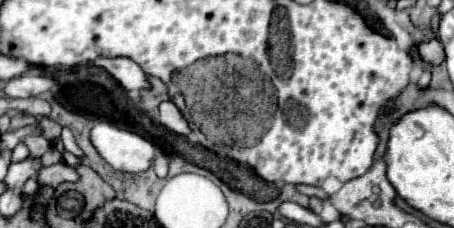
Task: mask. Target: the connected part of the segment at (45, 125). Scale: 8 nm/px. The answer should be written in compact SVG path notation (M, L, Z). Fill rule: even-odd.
M43 117L43 119L39 121L39 125L41 125L41 129L43 129L43 135L45 135L49 141L55 141L55 139L59 137L59 133L61 133L61 125L55 123L55 121L49 119L49 117Z

